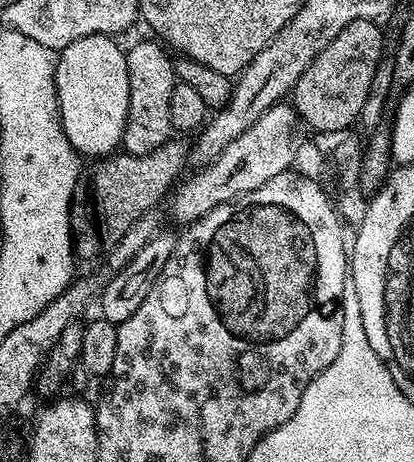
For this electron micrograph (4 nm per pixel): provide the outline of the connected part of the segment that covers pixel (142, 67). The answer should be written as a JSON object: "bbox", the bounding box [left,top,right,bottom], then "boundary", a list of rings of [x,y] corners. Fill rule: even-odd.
{"bbox":[122,40,177,157],"boundary":[[[150,40],[139,41],[132,49],[126,50],[129,71],[129,115],[123,132],[122,148],[134,157],[157,151],[173,137],[169,102],[177,80],[175,62],[172,54],[158,40]]]}

